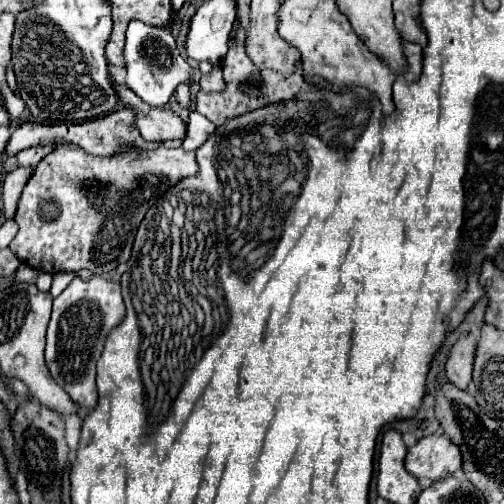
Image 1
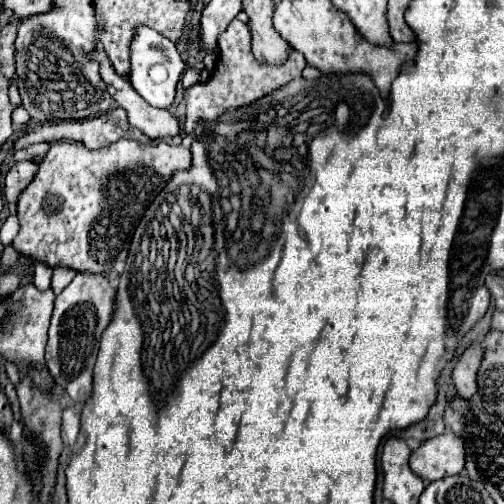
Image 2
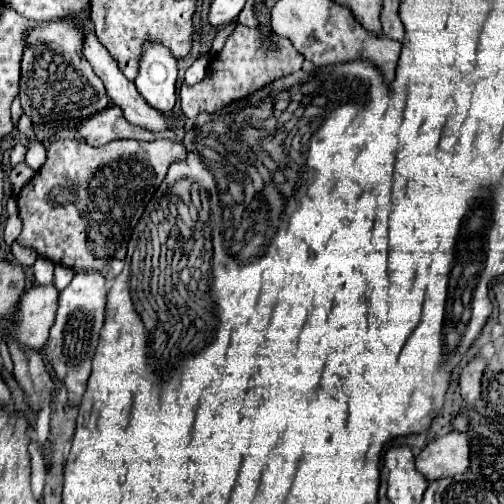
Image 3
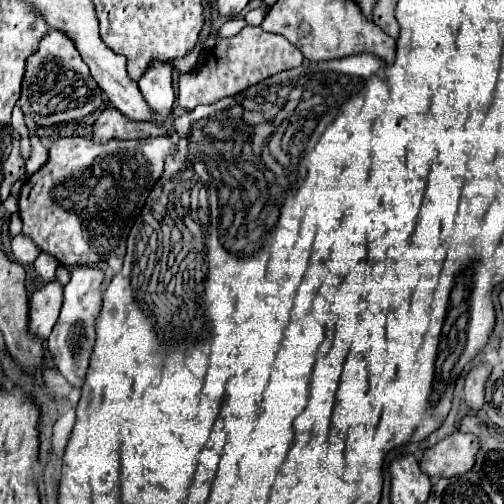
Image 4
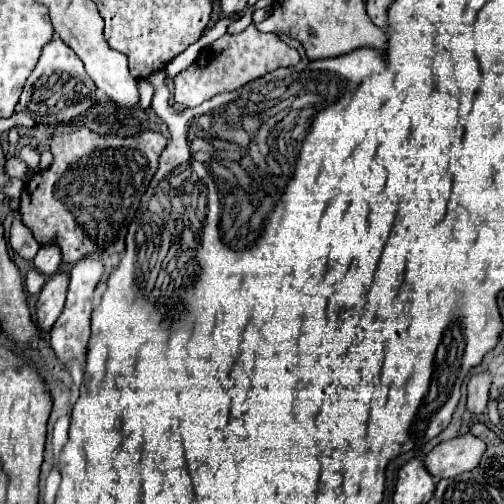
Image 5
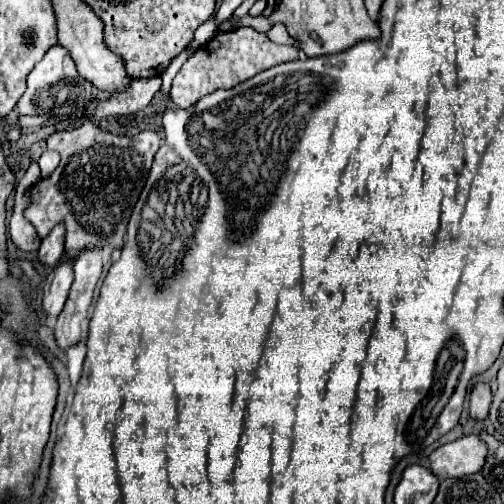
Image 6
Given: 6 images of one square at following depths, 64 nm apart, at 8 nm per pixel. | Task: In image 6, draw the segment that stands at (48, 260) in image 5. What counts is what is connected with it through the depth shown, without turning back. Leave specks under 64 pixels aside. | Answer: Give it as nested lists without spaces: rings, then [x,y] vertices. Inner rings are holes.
[[[58,224],[48,234],[48,238],[42,240],[40,250],[38,250],[38,262],[48,268],[54,268],[60,262],[62,254],[64,254],[64,226]]]

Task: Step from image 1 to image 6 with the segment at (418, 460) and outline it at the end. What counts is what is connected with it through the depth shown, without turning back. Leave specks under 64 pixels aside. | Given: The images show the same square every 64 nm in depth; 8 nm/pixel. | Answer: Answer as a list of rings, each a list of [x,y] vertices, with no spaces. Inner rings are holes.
[[[476,434],[462,436],[454,442],[438,446],[430,454],[430,470],[440,480],[474,474],[482,468],[484,456],[486,444]]]

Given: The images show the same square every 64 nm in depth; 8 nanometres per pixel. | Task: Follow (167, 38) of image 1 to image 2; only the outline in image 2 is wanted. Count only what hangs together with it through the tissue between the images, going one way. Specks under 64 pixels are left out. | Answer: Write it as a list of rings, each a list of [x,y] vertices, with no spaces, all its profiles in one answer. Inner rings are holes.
[[[138,24],[130,44],[130,84],[150,106],[170,106],[174,102],[176,86],[184,74],[184,60],[180,58],[176,46],[160,32]]]

